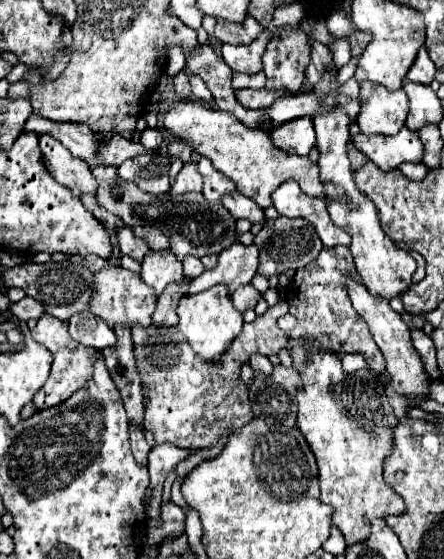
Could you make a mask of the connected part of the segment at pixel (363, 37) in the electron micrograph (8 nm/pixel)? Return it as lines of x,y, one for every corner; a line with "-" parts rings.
358,28
355,29
355,34
349,36
349,42
351,42
351,48
353,48
353,56
361,56
367,42
371,41
370,34
363,34
363,31

